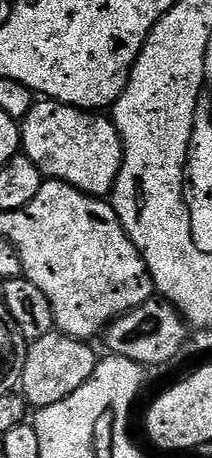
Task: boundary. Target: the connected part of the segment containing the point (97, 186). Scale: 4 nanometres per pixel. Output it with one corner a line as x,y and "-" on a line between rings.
40,99
24,116
20,133
23,156
31,159
45,178
66,183
90,197
104,199
111,194
122,156
120,136
111,116

